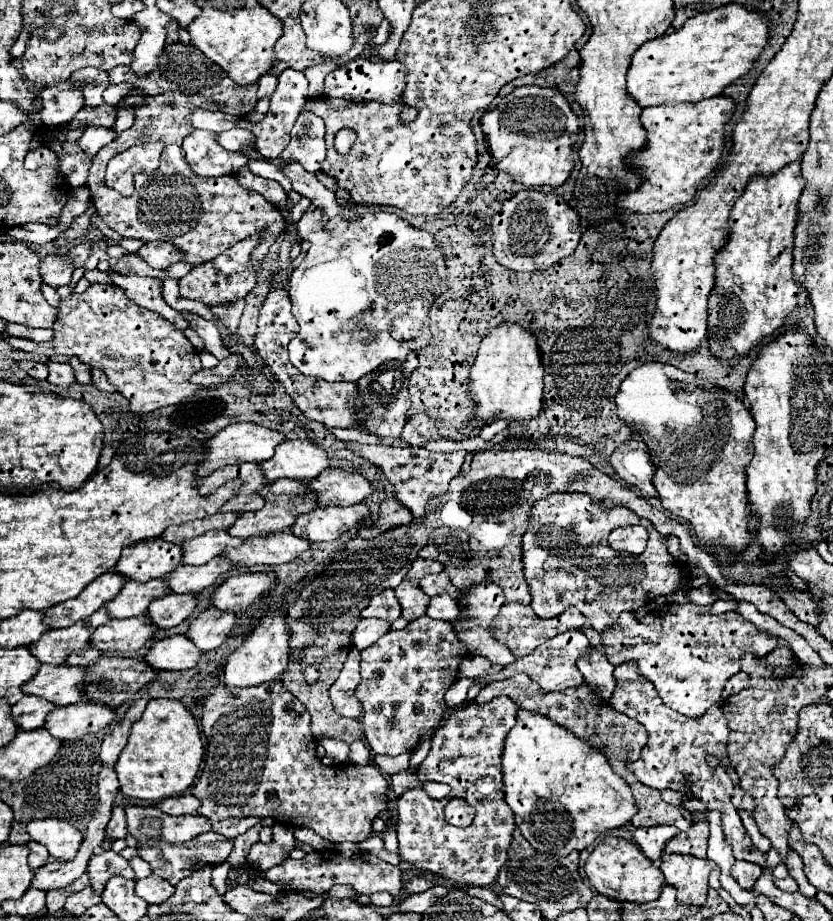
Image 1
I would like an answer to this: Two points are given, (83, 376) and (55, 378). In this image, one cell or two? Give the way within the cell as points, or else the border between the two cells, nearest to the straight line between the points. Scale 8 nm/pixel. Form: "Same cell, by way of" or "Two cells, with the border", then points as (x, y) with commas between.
Two cells, with the border (69, 363), (70, 366), (74, 368), (77, 383)

